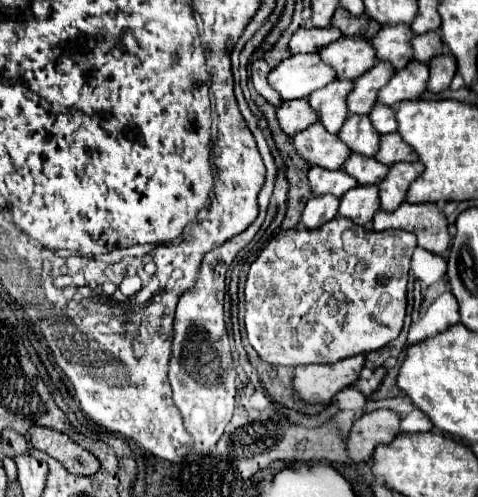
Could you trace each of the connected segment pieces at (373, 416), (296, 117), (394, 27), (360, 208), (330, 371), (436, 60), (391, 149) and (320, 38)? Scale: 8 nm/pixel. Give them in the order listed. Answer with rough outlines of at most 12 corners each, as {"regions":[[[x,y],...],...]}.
{"regions":[[[374,410],[354,422],[346,442],[354,462],[400,434],[400,416]],[[306,98],[276,110],[282,130],[294,136],[318,122]],[[388,24],[372,44],[380,60],[414,60],[410,24]],[[378,186],[342,196],[340,216],[370,224],[380,210]],[[366,356],[298,366],[294,388],[306,402],[330,404],[358,380]],[[452,54],[430,60],[428,90],[442,92],[456,76]],[[382,136],[376,160],[414,162],[418,154],[398,136]],[[300,28],[292,54],[310,54],[338,40],[338,28]]]}

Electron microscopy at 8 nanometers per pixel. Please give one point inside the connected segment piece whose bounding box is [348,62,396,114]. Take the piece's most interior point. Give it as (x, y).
(362, 99)

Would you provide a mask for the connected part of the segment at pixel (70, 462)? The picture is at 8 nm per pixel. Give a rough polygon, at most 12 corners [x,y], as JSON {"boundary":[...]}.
{"boundary":[[32,426],[32,446],[70,474],[90,476],[100,460],[62,432]]}

